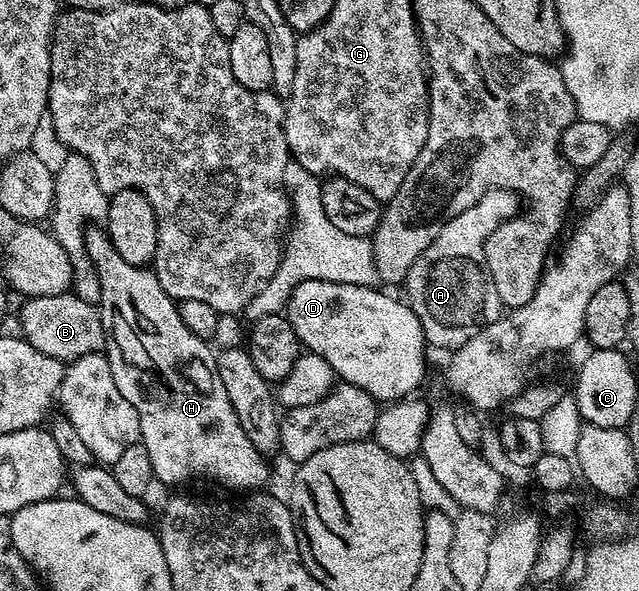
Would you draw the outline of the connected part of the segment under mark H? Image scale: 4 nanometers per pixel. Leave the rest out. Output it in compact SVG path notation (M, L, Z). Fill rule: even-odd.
M93 225L86 230L85 248L89 254L89 259L93 262L94 269L97 270L101 285L99 310L107 332L108 342L111 344L111 351L112 347L114 351L114 355L111 355L111 373L115 377L115 385L119 389L119 393L123 393L123 397L127 397L127 401L131 401L131 405L139 413L139 425L141 426L140 442L145 444L147 454L151 457L151 469L153 470L154 480L160 484L185 483L188 479L218 479L225 487L238 487L241 493L249 493L254 489L264 488L261 486L269 479L269 467L265 464L265 461L267 461L266 456L257 451L255 445L249 440L239 417L236 416L232 409L227 389L224 388L223 381L217 372L217 355L214 349L212 351L209 348L210 344L206 340L199 338L195 333L191 333L191 329L187 329L187 325L183 325L183 317L178 304L165 292L163 285L159 285L157 272L148 266L136 267L135 265L130 265L128 261L123 261L123 257L119 257L119 253L115 253L115 245L110 241L109 232L104 226Z

